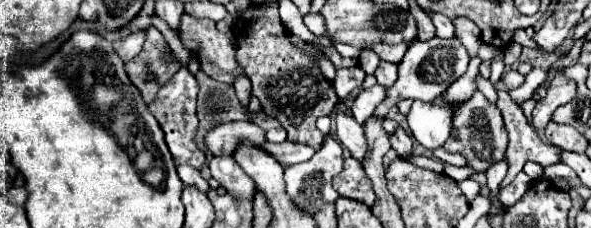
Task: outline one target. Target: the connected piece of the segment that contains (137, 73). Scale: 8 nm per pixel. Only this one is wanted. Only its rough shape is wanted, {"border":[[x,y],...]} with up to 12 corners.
{"border":[[151,27],[125,73],[151,103],[179,63],[165,63],[167,43]]}

